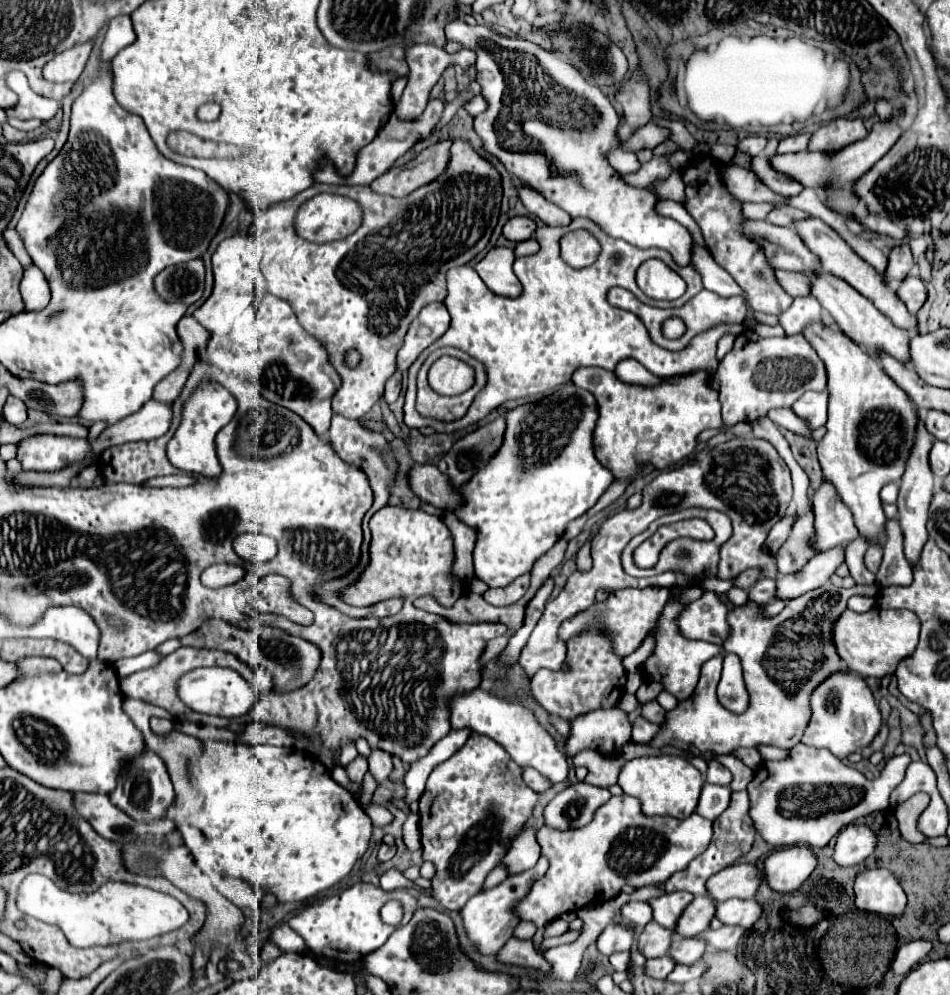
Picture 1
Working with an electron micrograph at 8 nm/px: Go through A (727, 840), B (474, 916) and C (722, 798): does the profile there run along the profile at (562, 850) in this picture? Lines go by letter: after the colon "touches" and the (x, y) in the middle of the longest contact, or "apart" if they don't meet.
A: touches (695, 857)
B: touches (530, 886)
C: touches (702, 816)

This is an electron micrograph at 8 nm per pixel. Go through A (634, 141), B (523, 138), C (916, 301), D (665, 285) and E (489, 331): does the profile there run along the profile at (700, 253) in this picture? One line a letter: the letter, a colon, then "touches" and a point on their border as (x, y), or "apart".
A: apart
B: touches (691, 250)
C: apart
D: apart
E: touches (699, 274)

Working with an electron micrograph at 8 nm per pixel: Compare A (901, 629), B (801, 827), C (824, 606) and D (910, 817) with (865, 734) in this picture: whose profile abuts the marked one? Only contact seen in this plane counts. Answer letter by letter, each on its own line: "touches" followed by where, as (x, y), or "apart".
A: touches (858, 673)
B: touches (824, 748)
C: touches (809, 699)
D: apart

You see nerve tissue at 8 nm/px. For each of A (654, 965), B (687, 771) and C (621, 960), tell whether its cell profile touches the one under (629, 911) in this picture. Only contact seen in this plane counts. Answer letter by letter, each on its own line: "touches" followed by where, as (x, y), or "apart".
A: apart
B: apart
C: apart

